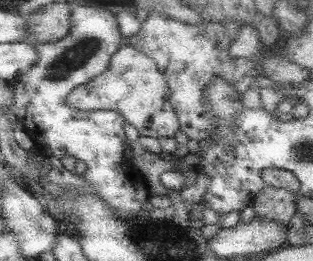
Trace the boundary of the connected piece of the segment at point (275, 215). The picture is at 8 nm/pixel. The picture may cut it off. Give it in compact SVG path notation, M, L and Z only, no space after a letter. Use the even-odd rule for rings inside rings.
M269 187L255 200L254 207L257 219L275 221L282 226L289 225L297 213L297 195L285 188Z

